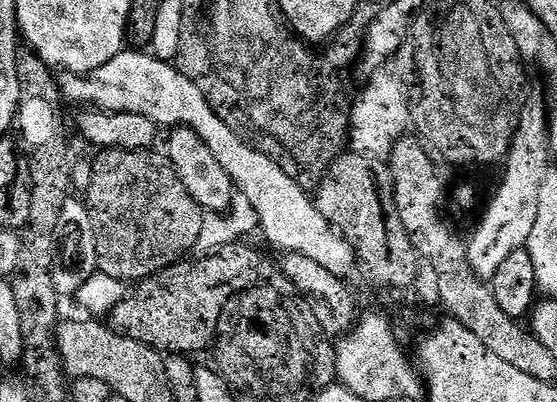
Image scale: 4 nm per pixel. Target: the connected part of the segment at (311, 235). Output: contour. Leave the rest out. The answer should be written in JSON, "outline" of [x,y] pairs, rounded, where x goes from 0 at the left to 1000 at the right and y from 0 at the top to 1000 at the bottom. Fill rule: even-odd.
{"outline":[[[221,122],[162,189],[115,177],[104,194],[113,241],[135,256],[140,271],[251,281],[251,291],[266,291],[266,301],[282,306],[291,321],[336,316],[348,323],[411,430],[422,468],[445,490],[452,520],[460,520],[463,532],[469,582],[478,582],[479,600],[494,604],[501,627],[560,639],[560,649],[582,659],[589,679],[609,689],[627,687],[627,674],[639,664],[636,624],[625,595],[609,585],[578,537],[569,502],[558,488],[557,495],[549,488],[555,485],[551,468],[517,440],[517,430],[510,430],[496,400],[409,321],[409,311],[402,311],[402,301],[395,301],[391,284],[377,269],[352,206],[303,149],[284,147],[251,122]]]}

